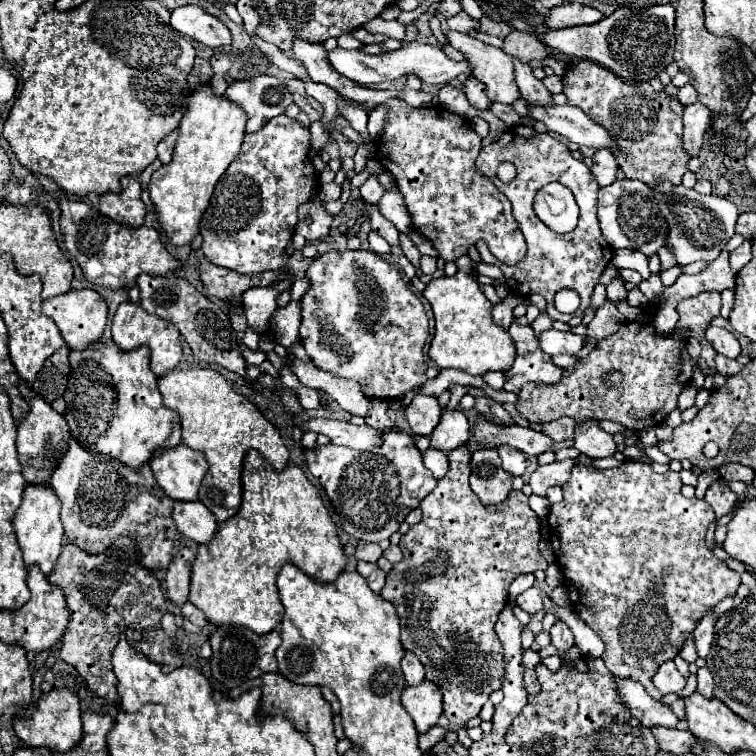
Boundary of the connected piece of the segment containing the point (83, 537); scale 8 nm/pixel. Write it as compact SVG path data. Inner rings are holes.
M74 438L68 442L64 460L50 476L50 488L62 502L62 524L68 544L76 544L88 554L106 552L116 538L128 536L136 542L140 564L152 572L166 570L174 556L176 526L172 520L174 500L156 484L148 464L132 470L122 462L90 454Z

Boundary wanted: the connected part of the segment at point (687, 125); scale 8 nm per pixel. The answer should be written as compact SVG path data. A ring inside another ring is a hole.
M696 102L692 106L686 106L684 110L684 148L686 152L694 158L698 156L702 142L704 142L704 134L710 128L710 112L708 108L704 108L704 104Z

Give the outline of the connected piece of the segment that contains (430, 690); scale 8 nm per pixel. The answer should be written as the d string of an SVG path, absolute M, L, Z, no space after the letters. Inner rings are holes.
M424 680L424 684L420 686L408 686L402 692L402 704L414 718L420 734L426 734L432 726L436 726L438 718L444 712L442 692L440 688L436 688L436 684L428 680Z

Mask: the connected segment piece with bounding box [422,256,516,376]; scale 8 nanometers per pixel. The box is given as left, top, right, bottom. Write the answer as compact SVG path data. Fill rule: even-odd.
M470 256L458 258L456 266L458 272L454 276L434 278L422 292L432 306L436 320L436 334L432 338L428 354L438 368L456 368L478 376L488 370L504 372L512 366L512 360L516 360L514 342L506 330L498 328L492 322L492 302L484 296L474 276L474 264Z

